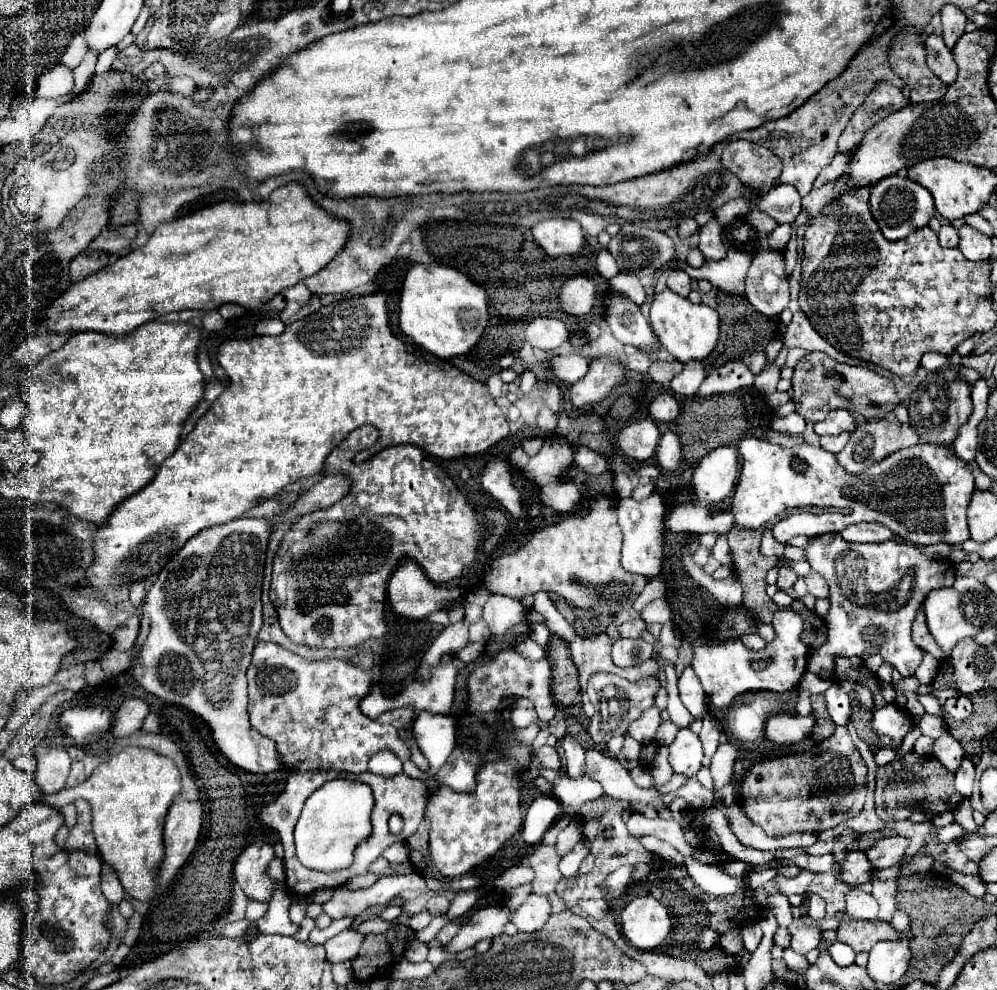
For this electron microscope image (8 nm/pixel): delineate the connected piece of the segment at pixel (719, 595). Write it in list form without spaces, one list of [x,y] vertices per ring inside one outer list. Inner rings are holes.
[[[693,536],[691,538],[691,544],[683,550],[683,564],[685,564],[685,568],[687,568],[687,572],[693,576],[693,580],[697,582],[697,584],[701,584],[701,586],[705,586],[725,608],[727,606],[737,606],[737,604],[741,604],[741,584],[739,584],[739,580],[737,578],[725,578],[725,580],[715,580],[715,578],[711,578],[709,574],[705,574],[703,572],[703,568],[699,568],[699,566],[695,566],[693,562],[691,562],[691,554],[697,550],[697,546],[699,546],[699,538],[697,536]]]

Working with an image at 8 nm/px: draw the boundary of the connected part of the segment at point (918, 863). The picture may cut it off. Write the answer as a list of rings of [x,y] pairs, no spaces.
[[[917,852],[917,854],[913,854],[913,856],[907,856],[907,864],[901,866],[901,872],[903,872],[903,874],[913,874],[913,868],[925,870],[927,866],[931,866],[931,862],[933,862],[933,858],[925,856],[923,852]]]

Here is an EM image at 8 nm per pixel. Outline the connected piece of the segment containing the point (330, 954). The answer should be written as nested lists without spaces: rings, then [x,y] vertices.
[[[345,930],[325,942],[327,960],[331,964],[353,960],[359,954],[361,944],[363,944],[363,936],[357,930]]]

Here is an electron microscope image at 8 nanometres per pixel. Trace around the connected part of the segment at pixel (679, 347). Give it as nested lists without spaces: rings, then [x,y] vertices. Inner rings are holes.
[[[667,288],[659,294],[655,294],[649,320],[651,320],[651,326],[653,326],[661,346],[679,362],[707,358],[719,338],[721,320],[713,308],[709,308],[707,304],[693,304],[689,298],[677,296],[675,292],[671,292]]]

